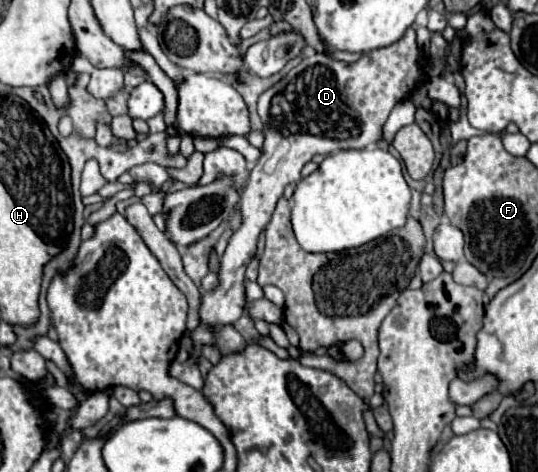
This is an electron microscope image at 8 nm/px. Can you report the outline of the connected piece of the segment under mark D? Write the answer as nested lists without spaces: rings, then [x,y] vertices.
[[[413,28],[405,36],[379,50],[361,54],[357,62],[331,60],[325,54],[307,54],[299,66],[291,68],[285,78],[265,90],[259,98],[257,112],[263,122],[263,154],[255,162],[249,182],[241,192],[239,210],[241,226],[229,238],[225,254],[219,264],[219,286],[203,294],[201,326],[191,334],[195,346],[215,344],[213,330],[225,324],[233,324],[245,312],[245,268],[255,258],[257,240],[283,190],[291,182],[301,180],[301,168],[315,154],[331,154],[345,148],[365,148],[383,140],[383,126],[393,106],[411,96],[413,88],[427,80],[427,62],[421,56],[417,34]]]

